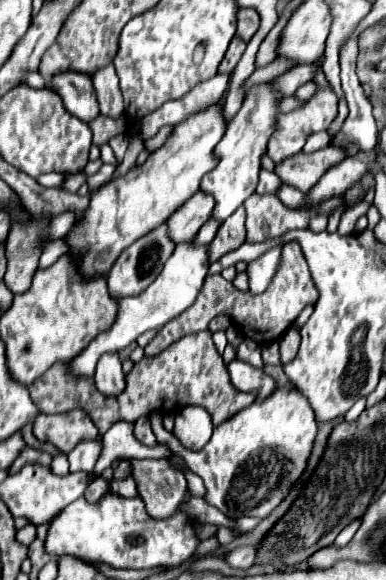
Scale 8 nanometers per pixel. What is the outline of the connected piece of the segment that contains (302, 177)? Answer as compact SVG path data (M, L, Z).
M326 146L314 154L296 154L292 158L286 158L282 164L276 166L276 174L282 178L284 184L290 184L298 188L300 192L308 194L314 184L322 178L326 170L340 164L346 158L344 148L338 146Z

